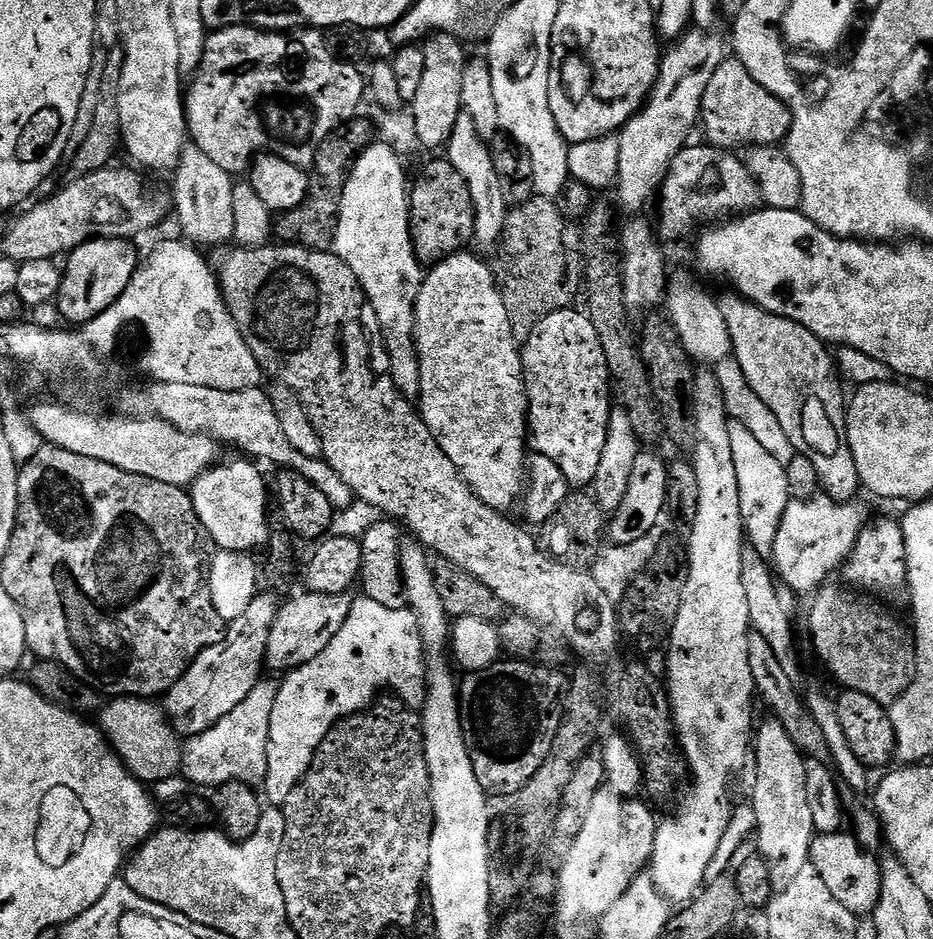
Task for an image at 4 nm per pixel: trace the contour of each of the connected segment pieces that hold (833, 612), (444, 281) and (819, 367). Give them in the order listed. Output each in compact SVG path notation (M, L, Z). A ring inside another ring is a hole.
M824 586L815 593L816 601L808 614L812 644L828 672L841 689L866 694L874 702L890 706L908 691L916 677L916 637L892 612L880 604L859 600L847 587Z
M468 250L456 252L442 263L431 265L420 282L420 293L415 300L414 334L416 357L420 360L418 411L446 458L454 462L462 479L472 487L473 494L482 498L486 506L507 513L521 499L524 480L526 484L524 448L526 452L529 439L524 357L512 329L513 313L506 306L493 269L470 253Z
M738 294L719 297L720 309L726 318L726 326L732 339L732 356L738 362L743 382L752 387L752 392L772 411L776 419L775 427L782 433L783 439L793 444L799 455L814 462L818 470L820 487L832 500L848 502L858 492L860 479L858 466L854 466L854 454L848 445L848 418L846 415L846 392L840 389L838 368L834 356L827 352L825 341L819 340L806 326L781 316L762 310L757 304L751 304Z

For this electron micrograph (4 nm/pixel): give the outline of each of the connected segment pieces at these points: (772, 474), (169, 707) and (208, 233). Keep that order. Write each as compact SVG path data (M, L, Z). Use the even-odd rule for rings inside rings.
M733 419L728 429L730 451L734 454L734 470L738 470L738 502L742 506L744 534L751 549L763 558L768 558L774 550L774 538L778 534L778 526L786 514L786 506L790 499L785 461L779 460L772 453L778 451L780 444L782 445L782 436L779 431L772 430L768 436L768 449L742 421Z
M256 595L254 602L250 602L250 607L246 609L246 614L231 621L222 639L214 646L202 649L185 670L184 677L168 689L163 697L162 707L181 729L188 728L188 736L199 736L210 726L217 724L261 683L260 671L265 671L266 668L264 651L277 607L275 595Z
M188 146L180 155L174 175L172 196L176 199L176 212L184 227L183 235L196 246L229 243L234 234L233 173L222 170L222 166L214 166L214 162L210 162L200 148Z

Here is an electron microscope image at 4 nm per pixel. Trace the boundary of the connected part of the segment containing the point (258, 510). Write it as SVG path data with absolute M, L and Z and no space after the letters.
M244 458L236 459L240 460L233 464L220 462L201 473L190 485L190 495L202 526L217 549L248 552L256 536L264 536L268 532L270 492L264 489L264 476L255 468L255 463Z

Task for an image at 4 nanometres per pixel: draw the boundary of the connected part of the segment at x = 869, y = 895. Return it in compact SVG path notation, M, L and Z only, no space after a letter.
M841 830L824 835L812 837L812 855L810 863L814 870L826 882L827 889L858 918L875 913L876 903L880 897L880 865L879 859L875 860L873 853L866 850L856 841L856 837L847 831Z

